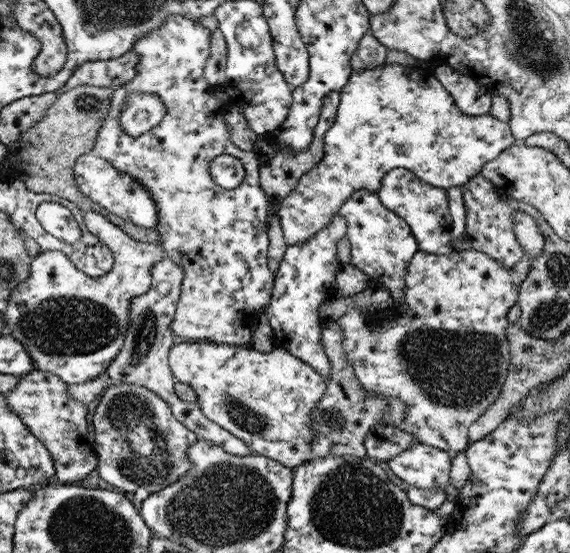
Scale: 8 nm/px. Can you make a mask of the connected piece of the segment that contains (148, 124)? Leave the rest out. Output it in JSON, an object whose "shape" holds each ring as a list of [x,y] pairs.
{"shape":[[[137,91],[125,98],[119,117],[121,129],[133,137],[149,133],[157,127],[167,113],[163,100],[149,91]]]}

